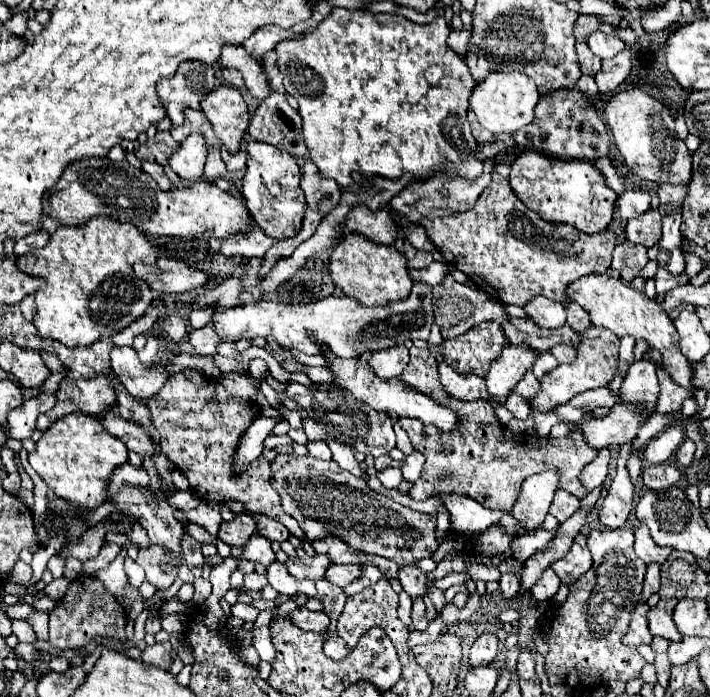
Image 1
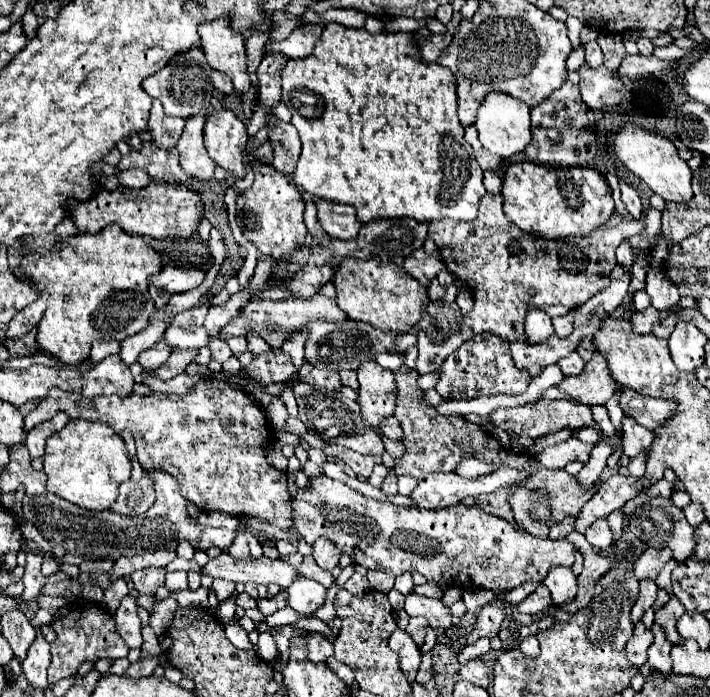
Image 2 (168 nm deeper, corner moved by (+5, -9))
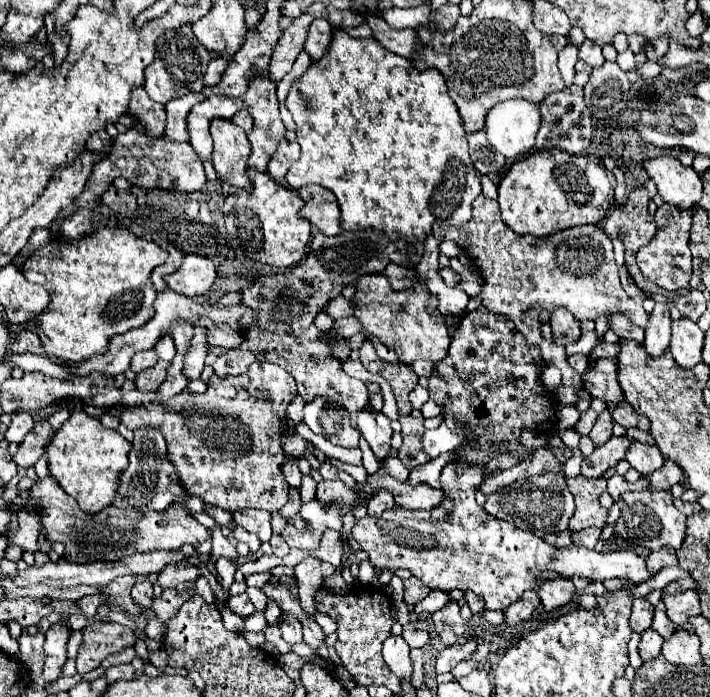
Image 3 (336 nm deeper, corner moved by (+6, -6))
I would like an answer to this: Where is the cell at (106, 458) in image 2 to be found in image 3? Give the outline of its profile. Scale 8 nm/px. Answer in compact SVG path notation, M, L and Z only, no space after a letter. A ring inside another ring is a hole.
M72 411L70 419L56 431L46 447L50 473L56 477L60 487L78 501L86 513L98 513L112 505L116 493L116 479L128 465L128 453L132 445L116 431L100 423L84 411Z

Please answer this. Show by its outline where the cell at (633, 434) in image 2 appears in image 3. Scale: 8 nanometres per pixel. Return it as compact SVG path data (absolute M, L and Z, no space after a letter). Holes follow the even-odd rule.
M634 441L634 445L630 445L630 449L626 451L626 459L640 475L652 473L658 467L662 467L662 463L664 463L664 457L656 449L656 445L648 445L648 443L640 443L640 441Z

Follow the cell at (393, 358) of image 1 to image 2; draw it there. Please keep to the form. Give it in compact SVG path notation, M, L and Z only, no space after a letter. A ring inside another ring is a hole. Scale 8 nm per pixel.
M373 360L359 366L359 406L363 422L381 434L379 422L395 412L397 384L393 372L381 368Z

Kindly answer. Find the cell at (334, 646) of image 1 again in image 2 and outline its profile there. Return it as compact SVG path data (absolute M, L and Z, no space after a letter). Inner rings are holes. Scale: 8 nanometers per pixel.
M307 632L307 656L315 662L325 662L329 656L333 656L333 644L321 634L321 632Z

